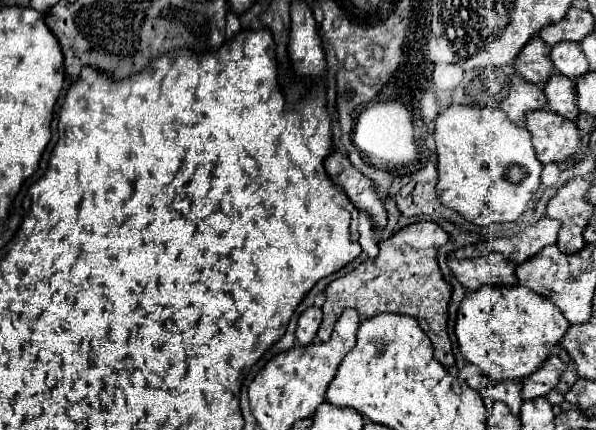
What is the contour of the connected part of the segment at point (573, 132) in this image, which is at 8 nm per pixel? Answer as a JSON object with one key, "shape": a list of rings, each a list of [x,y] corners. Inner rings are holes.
{"shape":[[[538,109],[526,115],[526,129],[532,133],[532,145],[540,163],[558,163],[576,153],[580,133],[574,121],[562,119],[558,113]]]}

